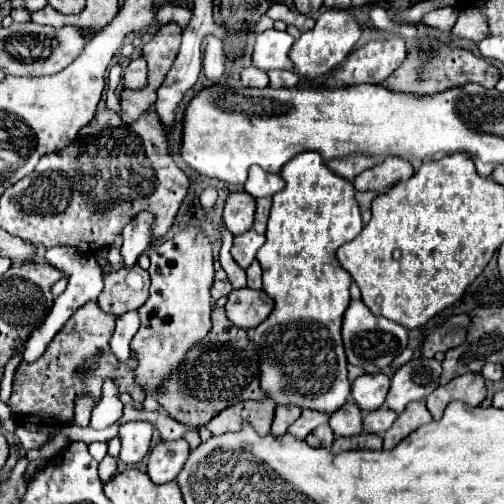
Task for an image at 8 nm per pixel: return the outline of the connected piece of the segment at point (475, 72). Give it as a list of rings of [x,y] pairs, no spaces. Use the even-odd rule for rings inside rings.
[[[420,38],[408,52],[406,60],[390,78],[382,82],[382,86],[390,86],[390,90],[414,90],[414,94],[436,94],[438,90],[448,90],[454,86],[464,86],[468,82],[482,84],[484,88],[494,88],[500,80],[500,70],[486,62],[480,56],[474,56],[470,50],[462,50],[450,44],[444,44],[436,38]]]

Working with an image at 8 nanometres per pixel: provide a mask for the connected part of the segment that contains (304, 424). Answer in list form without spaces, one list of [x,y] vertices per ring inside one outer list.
[[[302,410],[302,416],[288,428],[288,434],[304,440],[316,426],[328,422],[328,414],[318,414],[316,410]]]

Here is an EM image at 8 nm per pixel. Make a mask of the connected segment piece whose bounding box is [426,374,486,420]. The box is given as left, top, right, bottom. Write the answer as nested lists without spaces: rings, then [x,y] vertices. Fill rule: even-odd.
[[[462,374],[448,382],[446,386],[440,386],[434,390],[434,394],[428,396],[426,404],[428,408],[432,406],[430,414],[434,420],[442,418],[442,412],[448,402],[460,400],[466,402],[468,406],[480,406],[482,400],[486,398],[486,382],[480,374]]]

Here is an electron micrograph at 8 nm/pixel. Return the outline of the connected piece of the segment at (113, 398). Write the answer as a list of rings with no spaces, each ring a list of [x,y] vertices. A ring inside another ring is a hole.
[[[106,382],[104,386],[104,396],[98,402],[96,410],[92,410],[92,422],[90,426],[96,430],[108,428],[110,424],[118,422],[122,418],[122,402],[118,398],[118,390],[114,386],[114,382]]]

